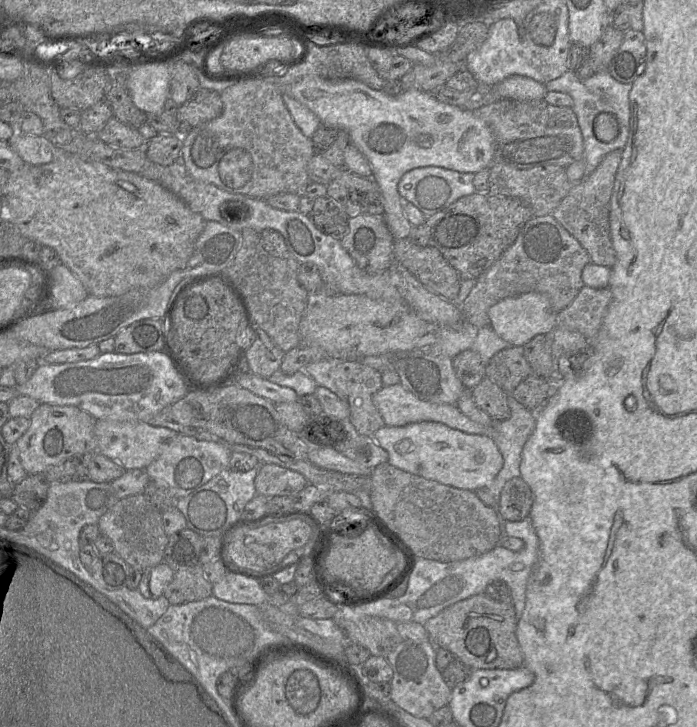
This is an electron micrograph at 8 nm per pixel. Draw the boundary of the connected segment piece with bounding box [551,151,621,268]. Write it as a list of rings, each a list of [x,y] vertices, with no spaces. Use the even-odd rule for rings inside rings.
[[[621,151],[607,154],[588,177],[572,186],[551,214],[587,251],[593,264],[608,268],[612,268],[616,262],[616,253],[611,241],[609,215],[612,190],[620,161]]]

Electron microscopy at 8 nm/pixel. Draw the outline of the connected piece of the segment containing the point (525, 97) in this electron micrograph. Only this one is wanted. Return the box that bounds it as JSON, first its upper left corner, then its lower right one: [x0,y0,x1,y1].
[492,75,548,101]

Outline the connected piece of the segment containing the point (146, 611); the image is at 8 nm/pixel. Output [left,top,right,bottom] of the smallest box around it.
[96,586,170,629]

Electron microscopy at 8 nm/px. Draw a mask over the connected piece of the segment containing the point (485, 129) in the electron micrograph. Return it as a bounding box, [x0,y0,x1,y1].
[282,76,495,240]

